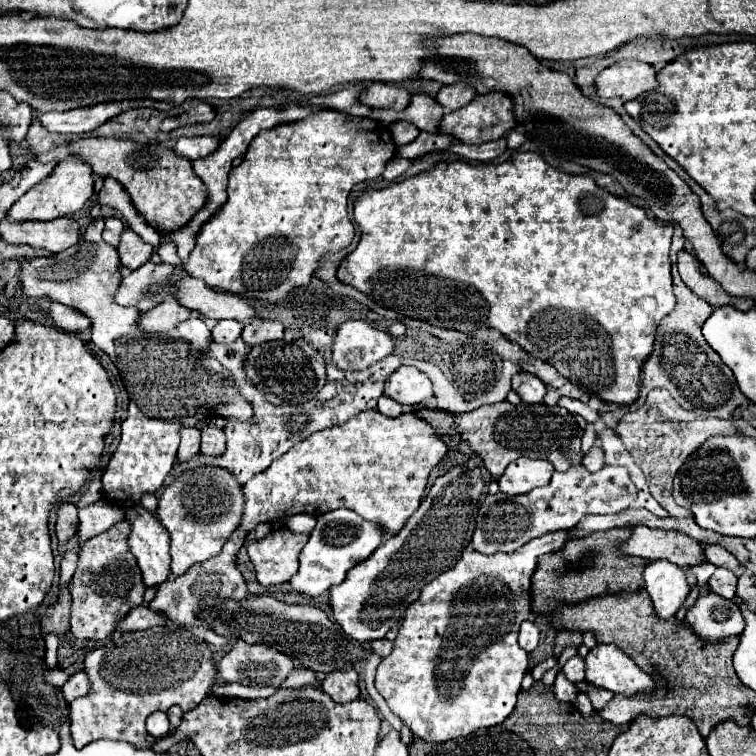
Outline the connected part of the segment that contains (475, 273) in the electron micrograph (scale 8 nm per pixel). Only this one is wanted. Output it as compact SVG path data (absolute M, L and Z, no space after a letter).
M514 153L504 163L478 163L468 165L462 161L456 163L438 163L434 169L420 173L416 177L392 183L386 189L370 189L360 195L354 203L356 223L362 231L358 247L342 261L338 269L340 281L356 287L358 291L372 297L378 305L386 309L432 309L432 317L424 317L426 323L470 331L478 327L498 329L504 337L518 343L532 357L542 359L556 367L556 371L566 377L570 383L582 387L590 395L600 397L606 403L630 405L638 399L640 391L640 371L644 361L654 349L654 337L660 321L676 307L676 297L672 293L672 275L670 275L670 239L672 227L656 225L646 217L642 207L628 203L626 199L614 197L606 189L598 187L588 175L568 175L550 167L538 153Z

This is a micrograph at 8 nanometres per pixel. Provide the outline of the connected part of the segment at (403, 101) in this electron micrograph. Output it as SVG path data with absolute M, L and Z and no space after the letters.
M370 83L360 93L360 103L370 109L396 109L404 111L410 103L410 93L404 87L396 87L390 83Z

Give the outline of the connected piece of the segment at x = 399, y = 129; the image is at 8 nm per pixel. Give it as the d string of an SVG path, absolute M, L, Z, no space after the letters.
M398 121L390 125L390 133L392 133L392 141L400 147L404 143L412 143L418 137L418 127L408 123L408 121Z

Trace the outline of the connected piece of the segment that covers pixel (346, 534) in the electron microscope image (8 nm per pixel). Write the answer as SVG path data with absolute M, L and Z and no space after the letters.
M342 507L320 515L314 531L310 533L308 543L300 553L300 569L290 579L292 589L310 597L322 595L332 585L342 583L346 571L352 569L356 563L368 559L384 543L384 539L386 539L386 531L378 523L368 521L350 509Z

